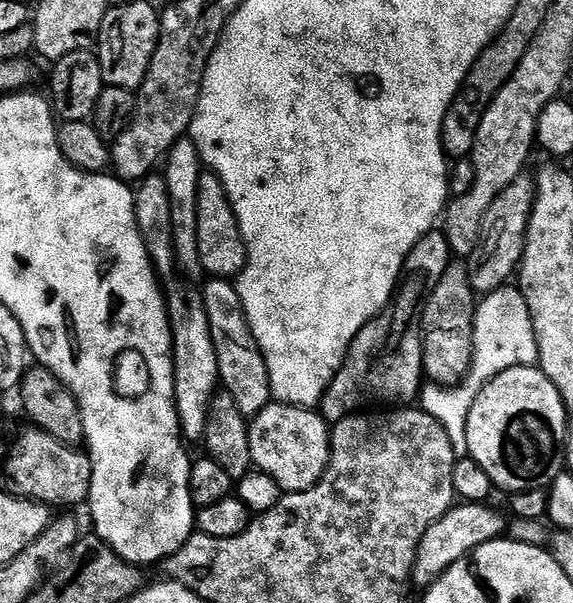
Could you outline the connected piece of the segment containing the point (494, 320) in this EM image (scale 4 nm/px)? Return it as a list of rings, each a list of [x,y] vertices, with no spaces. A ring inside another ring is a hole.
[[[506,285],[486,294],[475,314],[475,348],[467,379],[482,387],[514,366],[534,366],[540,360],[540,342],[521,289]]]

